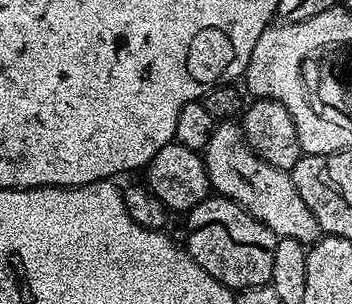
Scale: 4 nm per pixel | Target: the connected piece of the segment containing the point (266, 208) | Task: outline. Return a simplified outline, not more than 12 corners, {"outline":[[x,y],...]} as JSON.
{"outline":[[239,123],[202,155],[213,193],[278,238],[322,233],[291,175],[262,162]]}

